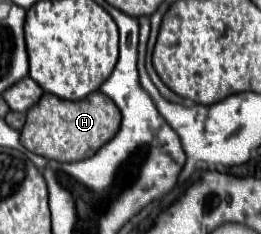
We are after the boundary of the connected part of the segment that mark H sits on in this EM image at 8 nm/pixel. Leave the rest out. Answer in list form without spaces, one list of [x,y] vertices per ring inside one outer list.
[[[100,91],[90,93],[80,101],[66,101],[56,95],[44,93],[36,105],[26,113],[24,129],[20,131],[22,145],[46,159],[60,163],[72,163],[92,157],[106,141],[110,141],[120,127],[118,107]]]

